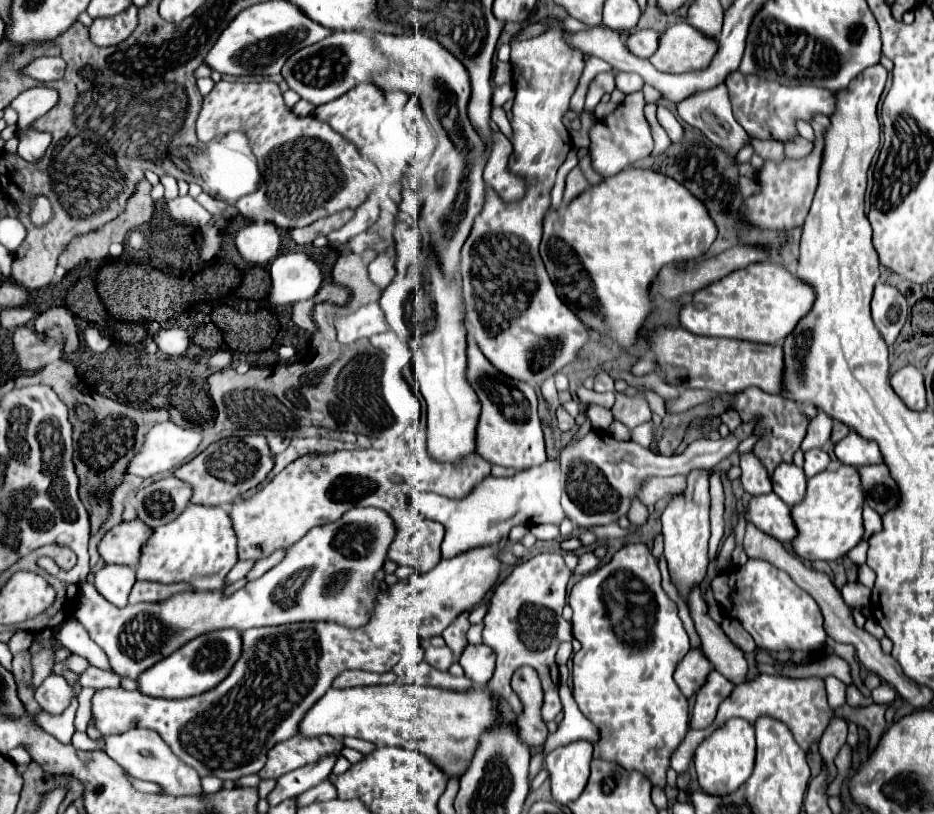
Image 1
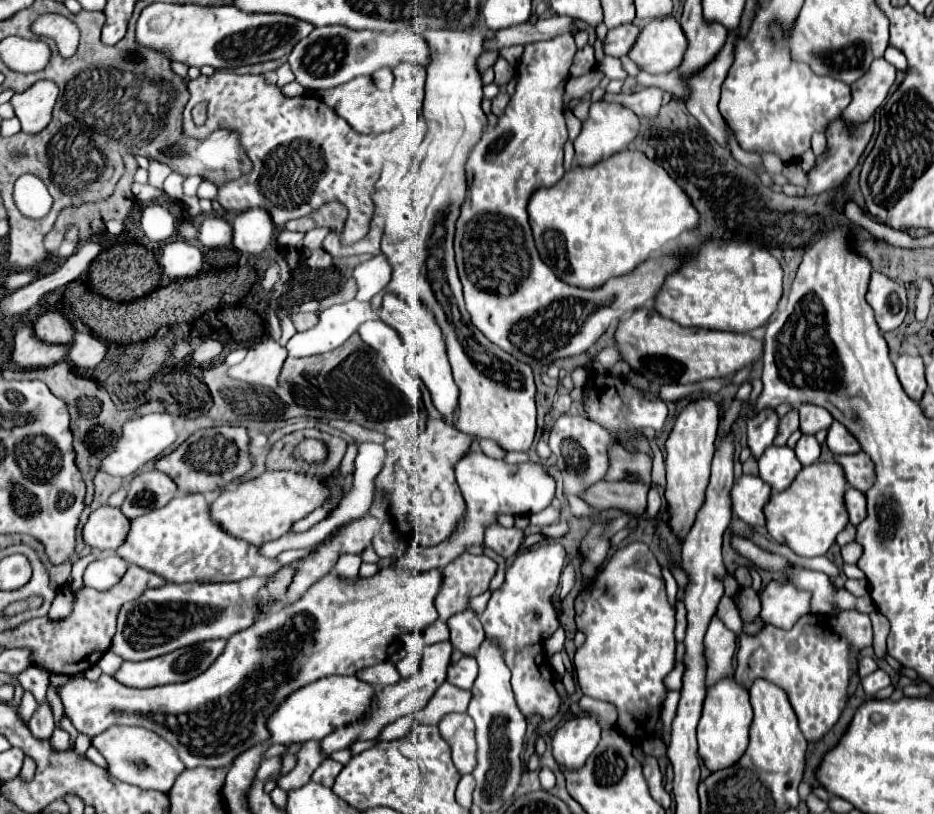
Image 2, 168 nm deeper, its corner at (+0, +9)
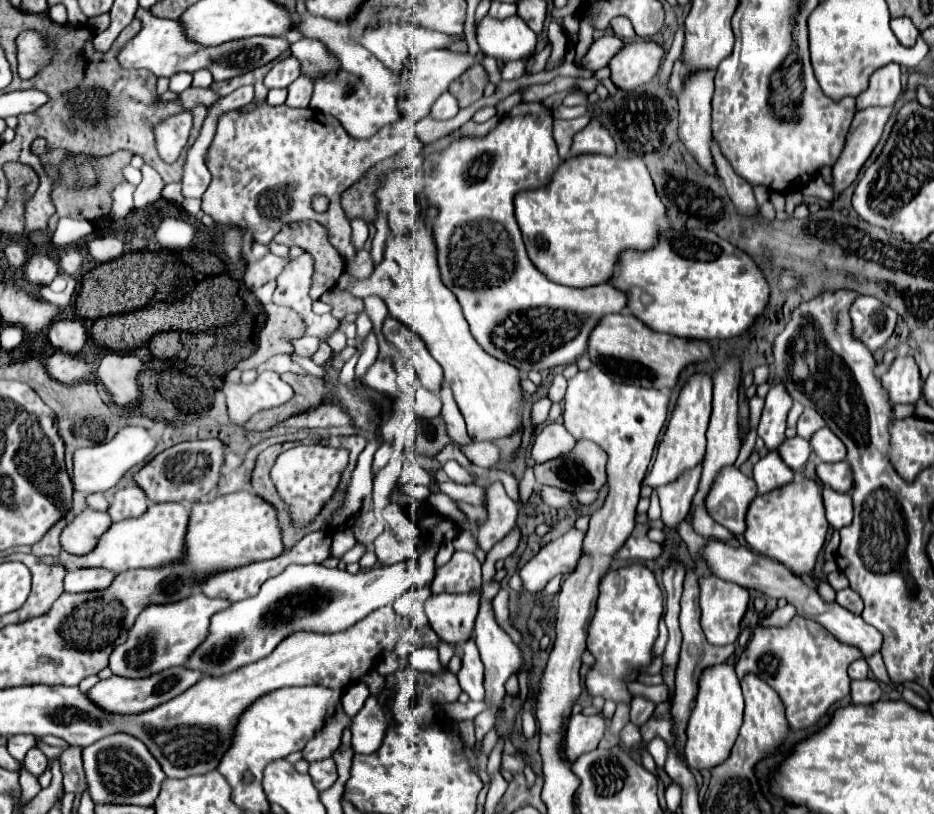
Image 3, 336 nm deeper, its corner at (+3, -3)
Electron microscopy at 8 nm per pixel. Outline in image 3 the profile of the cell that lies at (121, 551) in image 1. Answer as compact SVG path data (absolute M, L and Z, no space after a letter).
M91 508L83 510L61 534L61 546L65 552L75 556L89 554L97 540L103 536L105 528L109 528L111 520L105 512L95 512Z

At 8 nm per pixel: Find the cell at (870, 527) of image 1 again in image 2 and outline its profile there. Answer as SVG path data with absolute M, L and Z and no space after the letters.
M846 488L844 492L844 506L846 506L846 512L848 512L848 520L850 524L860 524L860 520L864 520L866 516L866 500L864 500L864 494L856 488Z

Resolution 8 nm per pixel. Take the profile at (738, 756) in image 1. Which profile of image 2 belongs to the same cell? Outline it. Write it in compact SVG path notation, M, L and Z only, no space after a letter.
M722 678L708 688L698 724L698 756L710 772L716 772L716 768L728 768L728 764L734 764L744 754L744 748L748 748L750 722L752 706L744 686L740 686L734 678Z

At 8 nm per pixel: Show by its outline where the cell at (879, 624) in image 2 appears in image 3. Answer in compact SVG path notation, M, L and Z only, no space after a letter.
M877 652L873 658L867 658L867 664L869 664L869 668L871 668L873 676L875 676L879 682L885 682L885 684L889 684L891 688L897 688L897 686L891 682L889 674L887 674L887 668L885 668L885 664L883 664L881 652Z

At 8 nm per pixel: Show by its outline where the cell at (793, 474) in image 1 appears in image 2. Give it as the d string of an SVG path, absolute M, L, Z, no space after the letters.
M770 446L758 458L760 478L770 484L772 492L782 492L796 478L802 464L796 460L796 454L788 446Z

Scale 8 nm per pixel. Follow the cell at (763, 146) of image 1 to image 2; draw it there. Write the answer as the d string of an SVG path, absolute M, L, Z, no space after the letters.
M764 154L762 160L764 160L766 172L770 172L770 174L780 174L780 172L782 172L782 166L784 166L784 164L780 162L780 158L778 158L776 154Z

